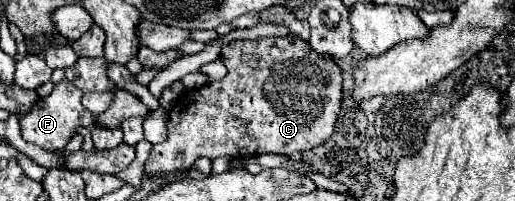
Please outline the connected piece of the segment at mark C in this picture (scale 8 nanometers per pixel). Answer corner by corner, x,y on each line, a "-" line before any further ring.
297,35
287,37
263,37
263,39
243,39
233,41
223,47
221,61
227,67
227,75
221,81
213,81
205,87
181,93
167,121
167,139
153,145
151,155
145,163
145,173
157,173
171,169
191,169
195,159
209,157
211,161
227,155
233,159
253,157
263,153
293,155
313,149
325,143
337,123
341,111
341,69
331,57
315,53
307,41

